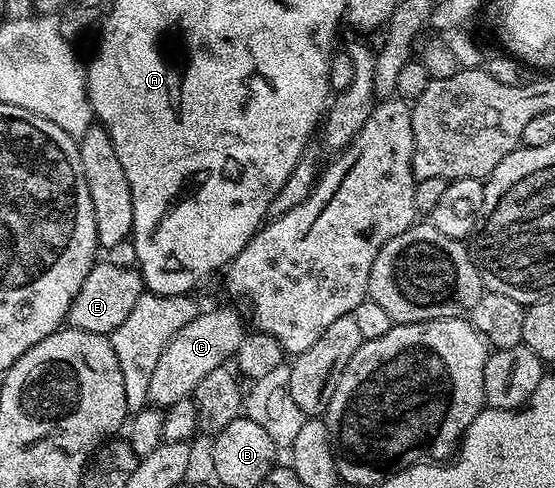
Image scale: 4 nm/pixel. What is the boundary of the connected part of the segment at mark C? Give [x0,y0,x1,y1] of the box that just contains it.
[147,306,247,408]

